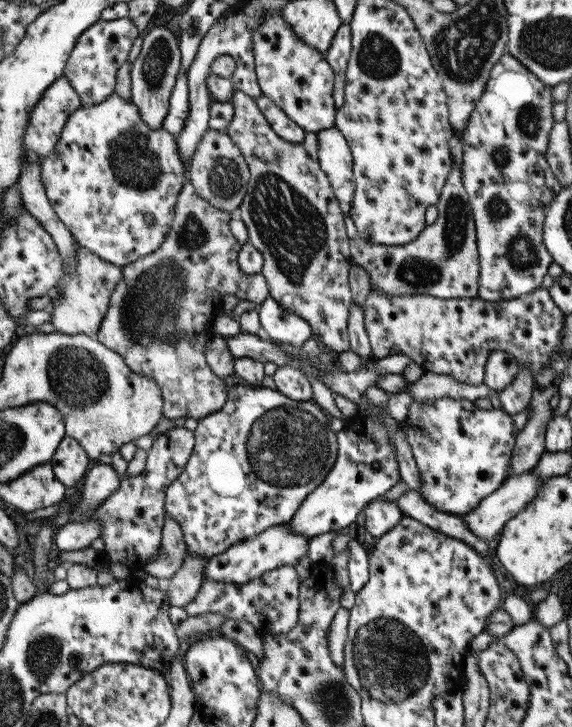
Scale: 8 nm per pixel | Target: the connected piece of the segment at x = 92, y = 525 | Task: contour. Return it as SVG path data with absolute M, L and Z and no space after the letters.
M99 521L67 523L59 526L53 536L53 544L60 552L76 551L87 548L88 543L101 534Z

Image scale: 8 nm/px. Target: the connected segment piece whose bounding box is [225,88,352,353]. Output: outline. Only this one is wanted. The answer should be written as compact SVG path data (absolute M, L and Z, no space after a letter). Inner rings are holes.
M233 88L232 99L230 100L233 116L227 123L225 132L229 135L229 138L233 141L233 144L239 149L240 155L245 159L245 164L248 166L250 172L250 180L246 185L246 191L242 198L240 207L237 209L235 215L241 219L241 222L245 225L248 234L248 243L256 248L261 254L263 262L260 273L265 279L268 296L270 296L277 304L284 308L287 312L292 312L297 316L300 316L311 329L313 336L320 338L319 342L323 346L327 346L329 350L334 350L335 353L345 352L349 348L349 341L347 336L347 323L346 318L348 310L351 304L351 292L349 291L349 285L347 285L347 272L352 265L348 251L348 238L344 227L343 216L335 195L333 194L329 180L325 177L325 173L320 169L318 160L316 157L317 152L317 137L314 133L303 133L303 139L298 143L291 143L287 140L283 140L277 133L273 132L273 129L267 124L262 112L259 112L258 106L254 103L252 97L247 96L244 92Z

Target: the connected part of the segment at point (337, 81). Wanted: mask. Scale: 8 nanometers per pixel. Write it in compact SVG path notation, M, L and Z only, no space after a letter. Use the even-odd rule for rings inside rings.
M339 25L335 32L335 37L331 40L329 49L323 55L333 71L332 99L334 100L335 108L338 109L344 101L346 62L350 55L349 25Z

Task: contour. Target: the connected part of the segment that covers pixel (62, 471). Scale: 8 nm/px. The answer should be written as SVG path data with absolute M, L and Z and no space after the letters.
M65 435L49 461L55 478L65 487L73 486L83 478L89 458L83 448L70 436Z

